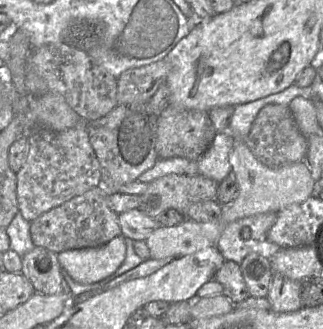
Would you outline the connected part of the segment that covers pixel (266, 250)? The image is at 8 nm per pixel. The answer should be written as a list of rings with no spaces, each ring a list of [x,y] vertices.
[[[267,212],[228,223],[216,247],[225,261],[233,261],[239,265],[250,253],[256,253],[271,260],[281,249],[267,237],[276,219],[277,213]]]

